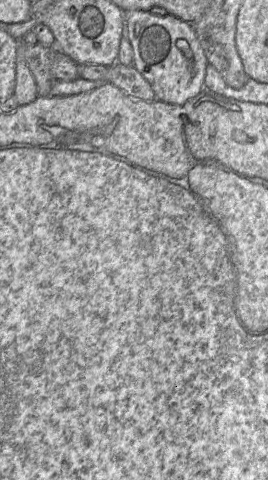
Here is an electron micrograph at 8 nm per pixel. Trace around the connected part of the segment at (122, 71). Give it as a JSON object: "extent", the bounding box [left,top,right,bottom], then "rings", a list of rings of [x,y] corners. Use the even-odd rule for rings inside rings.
{"extent":[107,62,156,101],"rings":[[[118,62],[108,67],[107,81],[135,98],[152,101],[156,99],[149,82],[133,66]]]}

